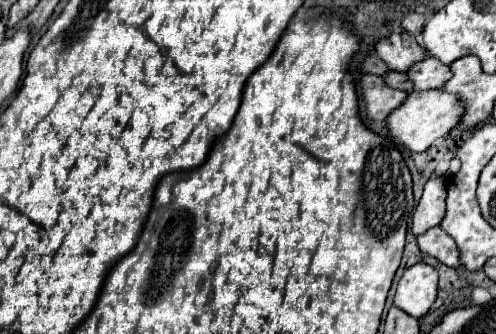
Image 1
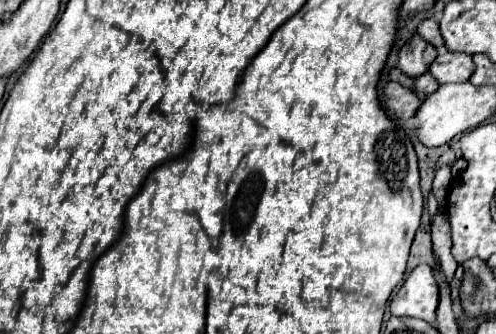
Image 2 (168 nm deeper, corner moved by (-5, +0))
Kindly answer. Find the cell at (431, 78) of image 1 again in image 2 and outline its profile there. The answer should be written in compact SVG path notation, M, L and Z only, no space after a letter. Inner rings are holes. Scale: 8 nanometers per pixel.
M445 53L439 55L433 65L429 67L429 73L443 85L443 83L463 83L469 79L473 71L473 61L469 55L457 55L457 53Z

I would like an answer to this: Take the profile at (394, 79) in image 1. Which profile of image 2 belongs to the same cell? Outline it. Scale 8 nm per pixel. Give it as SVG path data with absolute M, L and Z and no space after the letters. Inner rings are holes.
M423 73L423 75L415 77L415 89L421 91L421 93L425 93L425 95L433 93L437 87L439 87L439 83L429 73Z

